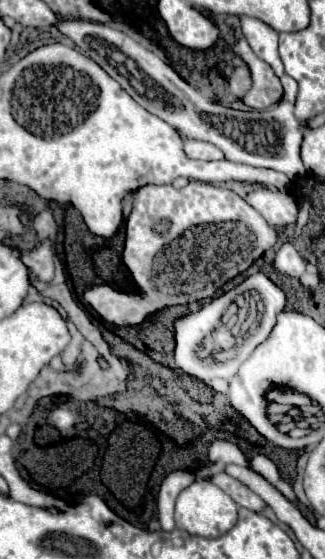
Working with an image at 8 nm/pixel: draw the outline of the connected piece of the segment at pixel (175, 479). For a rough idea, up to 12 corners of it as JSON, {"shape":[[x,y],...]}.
{"shape":[[172,472],[158,494],[164,532],[174,526],[174,502],[194,482],[190,472]]}

